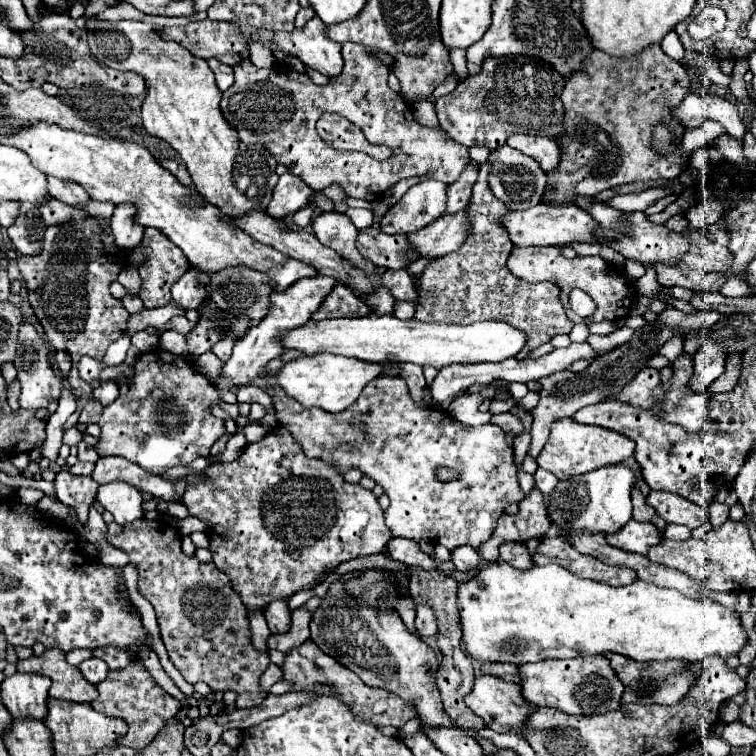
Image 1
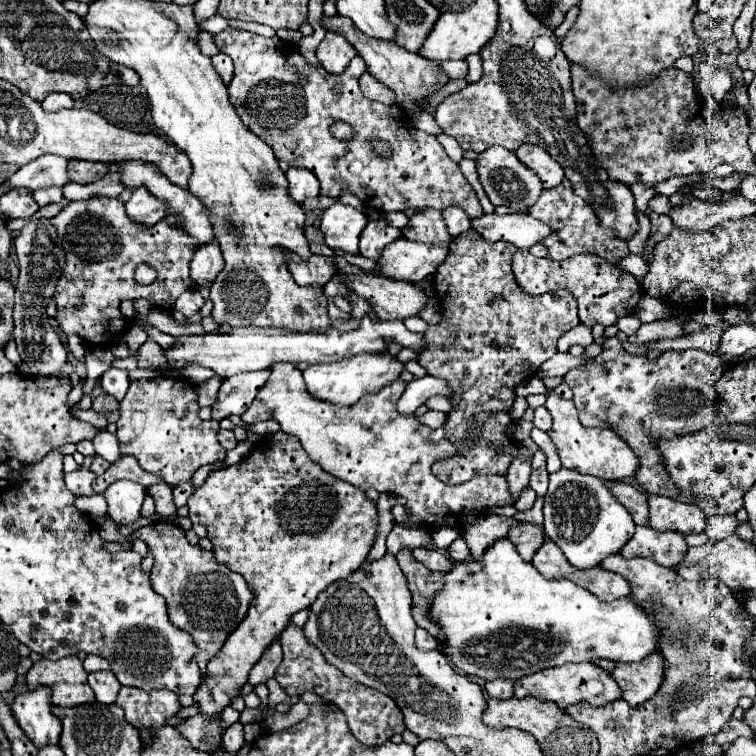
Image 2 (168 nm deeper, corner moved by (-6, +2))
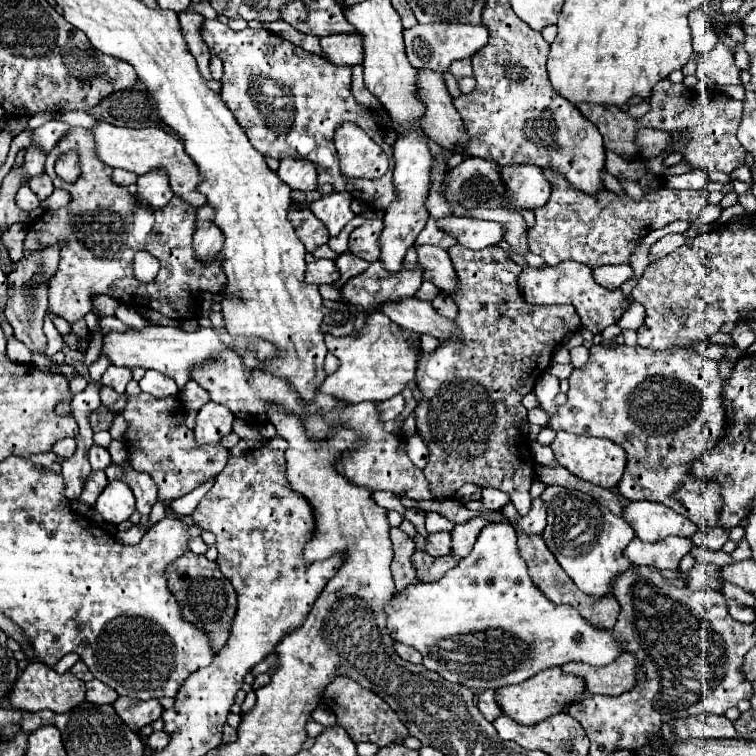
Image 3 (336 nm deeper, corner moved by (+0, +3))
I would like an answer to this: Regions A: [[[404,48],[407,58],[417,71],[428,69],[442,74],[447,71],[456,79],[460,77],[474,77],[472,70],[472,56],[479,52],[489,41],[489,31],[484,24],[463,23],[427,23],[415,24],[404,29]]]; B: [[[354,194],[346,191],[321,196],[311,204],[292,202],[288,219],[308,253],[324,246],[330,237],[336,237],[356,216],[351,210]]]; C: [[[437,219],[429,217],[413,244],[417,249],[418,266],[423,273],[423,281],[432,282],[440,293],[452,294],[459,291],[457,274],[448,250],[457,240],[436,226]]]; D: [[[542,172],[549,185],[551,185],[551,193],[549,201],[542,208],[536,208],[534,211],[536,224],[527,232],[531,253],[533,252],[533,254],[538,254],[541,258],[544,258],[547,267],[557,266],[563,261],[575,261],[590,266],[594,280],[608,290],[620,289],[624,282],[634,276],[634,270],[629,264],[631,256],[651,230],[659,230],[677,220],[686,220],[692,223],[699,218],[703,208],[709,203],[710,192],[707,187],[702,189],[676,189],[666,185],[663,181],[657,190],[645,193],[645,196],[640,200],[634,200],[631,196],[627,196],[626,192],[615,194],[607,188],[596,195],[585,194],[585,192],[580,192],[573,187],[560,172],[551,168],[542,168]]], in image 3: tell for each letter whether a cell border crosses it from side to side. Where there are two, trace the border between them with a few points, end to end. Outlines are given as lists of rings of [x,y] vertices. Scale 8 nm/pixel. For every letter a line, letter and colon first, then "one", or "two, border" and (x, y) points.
A: two, border (471, 59), (464, 58), (453, 61), (448, 71)
B: two, border (308, 205), (308, 209), (324, 225), (330, 236)
C: two, border (416, 248), (419, 245), (429, 243), (442, 247), (447, 251)
D: two, border (628, 264), (606, 264), (591, 268)

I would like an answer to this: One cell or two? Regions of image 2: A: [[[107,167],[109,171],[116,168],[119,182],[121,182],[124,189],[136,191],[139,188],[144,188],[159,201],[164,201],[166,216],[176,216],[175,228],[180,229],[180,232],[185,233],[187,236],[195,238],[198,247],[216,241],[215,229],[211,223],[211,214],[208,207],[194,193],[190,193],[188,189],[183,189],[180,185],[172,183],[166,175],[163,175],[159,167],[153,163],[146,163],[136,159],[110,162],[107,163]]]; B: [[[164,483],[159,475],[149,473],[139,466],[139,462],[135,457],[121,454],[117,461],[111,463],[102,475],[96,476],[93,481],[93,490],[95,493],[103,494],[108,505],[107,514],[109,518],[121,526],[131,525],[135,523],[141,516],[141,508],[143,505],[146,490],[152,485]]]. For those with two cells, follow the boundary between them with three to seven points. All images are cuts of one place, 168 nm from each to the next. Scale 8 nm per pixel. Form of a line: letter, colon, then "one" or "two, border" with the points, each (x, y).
A: one
B: two, border (146, 489), (134, 480), (117, 479), (102, 493)

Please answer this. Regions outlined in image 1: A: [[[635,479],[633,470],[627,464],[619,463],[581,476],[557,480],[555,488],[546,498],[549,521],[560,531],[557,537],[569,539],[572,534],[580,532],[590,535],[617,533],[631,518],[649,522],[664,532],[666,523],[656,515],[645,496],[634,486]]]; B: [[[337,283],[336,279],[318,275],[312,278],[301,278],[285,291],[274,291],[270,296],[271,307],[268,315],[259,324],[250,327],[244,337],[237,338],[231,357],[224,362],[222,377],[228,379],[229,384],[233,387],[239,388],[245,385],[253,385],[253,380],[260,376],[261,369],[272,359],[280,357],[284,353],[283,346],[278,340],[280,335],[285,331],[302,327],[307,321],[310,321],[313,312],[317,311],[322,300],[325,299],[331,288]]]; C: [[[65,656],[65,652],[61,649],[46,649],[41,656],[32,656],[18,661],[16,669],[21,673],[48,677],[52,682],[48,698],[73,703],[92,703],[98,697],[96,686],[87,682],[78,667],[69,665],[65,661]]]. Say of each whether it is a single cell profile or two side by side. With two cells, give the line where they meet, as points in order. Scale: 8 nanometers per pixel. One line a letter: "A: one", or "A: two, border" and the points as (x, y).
A: two, border (634, 486), (629, 493), (632, 517)
B: one
C: one

